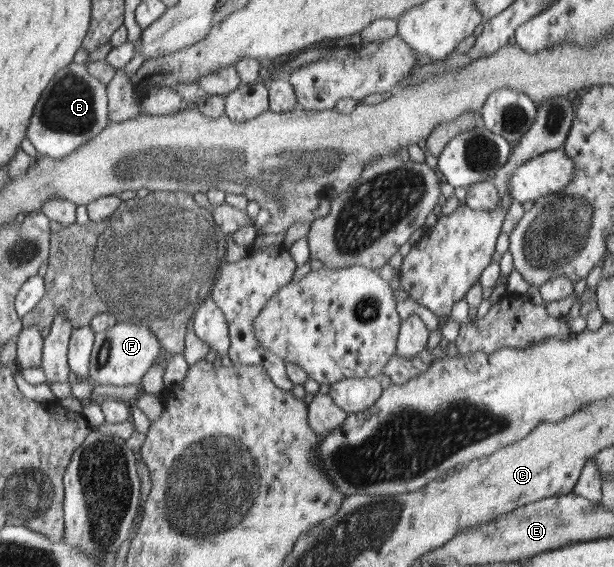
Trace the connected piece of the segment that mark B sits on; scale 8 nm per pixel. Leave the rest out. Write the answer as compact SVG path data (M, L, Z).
M70 63L45 87L26 135L39 156L61 158L96 137L108 123L107 85L93 77L87 64Z

